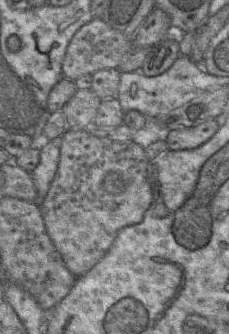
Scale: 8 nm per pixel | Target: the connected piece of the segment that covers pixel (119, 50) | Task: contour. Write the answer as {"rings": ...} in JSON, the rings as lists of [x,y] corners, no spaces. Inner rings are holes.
{"rings":[[[93,18],[83,25],[70,40],[62,62],[63,77],[72,81],[85,74],[93,74],[106,68],[117,68],[134,47],[134,37],[130,38],[110,27],[101,18]]]}

